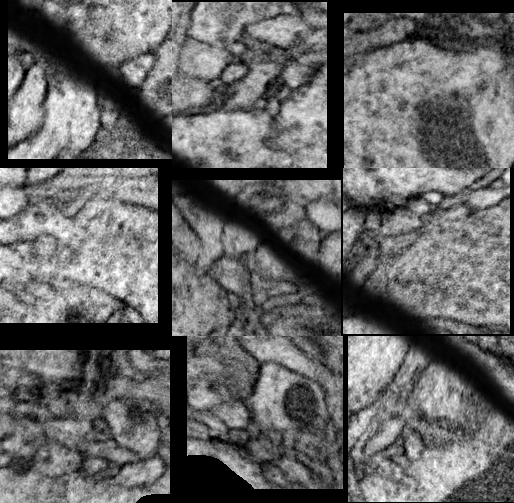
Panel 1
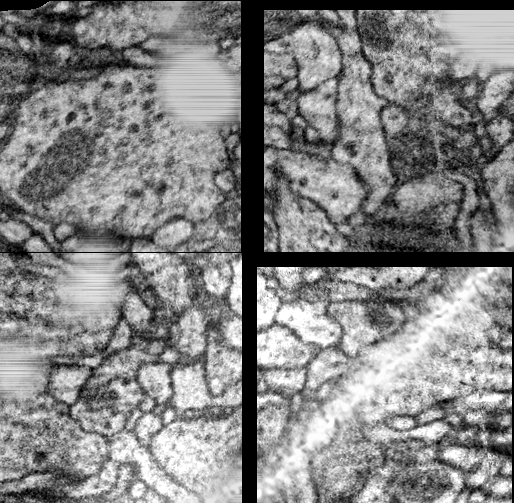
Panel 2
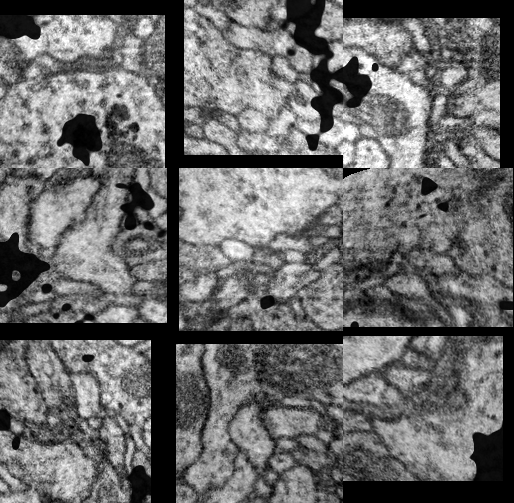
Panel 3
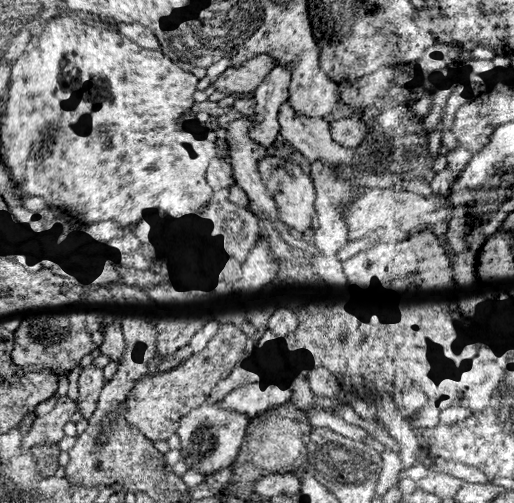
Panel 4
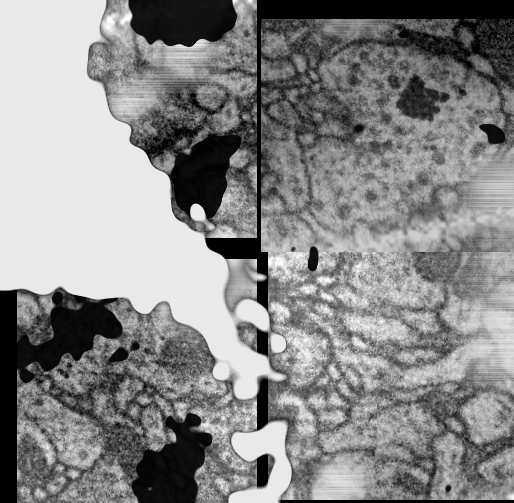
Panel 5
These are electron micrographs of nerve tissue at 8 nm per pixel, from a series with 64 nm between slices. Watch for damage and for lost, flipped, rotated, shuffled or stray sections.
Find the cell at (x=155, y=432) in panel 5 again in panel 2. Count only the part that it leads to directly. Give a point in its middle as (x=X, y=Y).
(x=149, y=423)

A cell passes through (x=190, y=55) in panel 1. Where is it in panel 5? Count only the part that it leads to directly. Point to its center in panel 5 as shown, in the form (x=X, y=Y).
(x=366, y=373)

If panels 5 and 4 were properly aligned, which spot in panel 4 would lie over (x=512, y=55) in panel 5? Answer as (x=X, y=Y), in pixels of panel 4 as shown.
(x=7, y=22)

